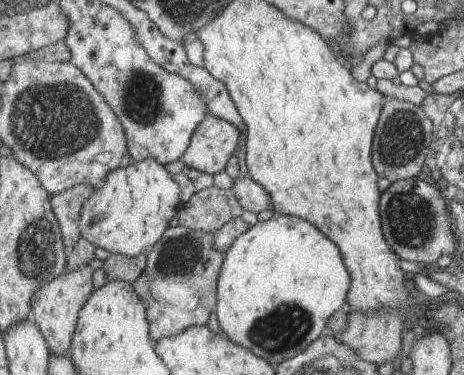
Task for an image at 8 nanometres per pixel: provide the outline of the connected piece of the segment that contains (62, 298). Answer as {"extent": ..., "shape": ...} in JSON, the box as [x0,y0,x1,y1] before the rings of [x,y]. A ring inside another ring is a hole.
{"extent":[32,265,93,355],"shape":[[[89,265],[80,266],[73,272],[65,270],[51,279],[51,282],[41,285],[35,292],[32,317],[42,328],[51,354],[62,355],[71,352],[81,309],[93,292],[93,270]]]}

